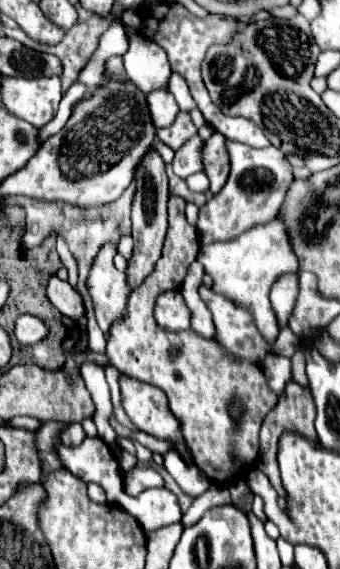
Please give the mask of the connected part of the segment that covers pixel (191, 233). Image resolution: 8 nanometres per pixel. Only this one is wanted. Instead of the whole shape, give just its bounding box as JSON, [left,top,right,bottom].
[107,196,277,484]

